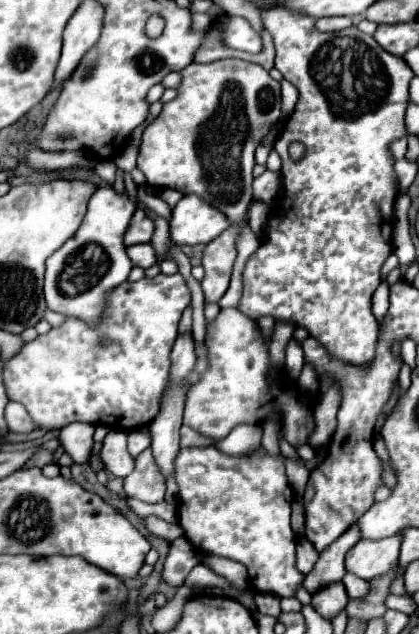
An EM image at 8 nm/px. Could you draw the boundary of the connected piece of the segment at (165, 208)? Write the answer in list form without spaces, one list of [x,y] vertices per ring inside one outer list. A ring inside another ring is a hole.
[[[137,186],[138,198],[141,204],[146,206],[156,215],[161,216],[168,221],[171,218],[171,209],[160,197],[153,196],[146,191],[146,186]]]

